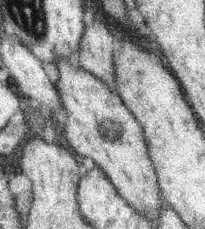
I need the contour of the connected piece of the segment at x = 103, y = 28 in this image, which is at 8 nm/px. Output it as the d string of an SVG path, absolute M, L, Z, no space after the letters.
M95 22L87 26L87 34L83 38L81 50L71 58L75 66L81 66L107 82L111 90L117 92L117 54L115 54L115 34L111 34L109 24Z

